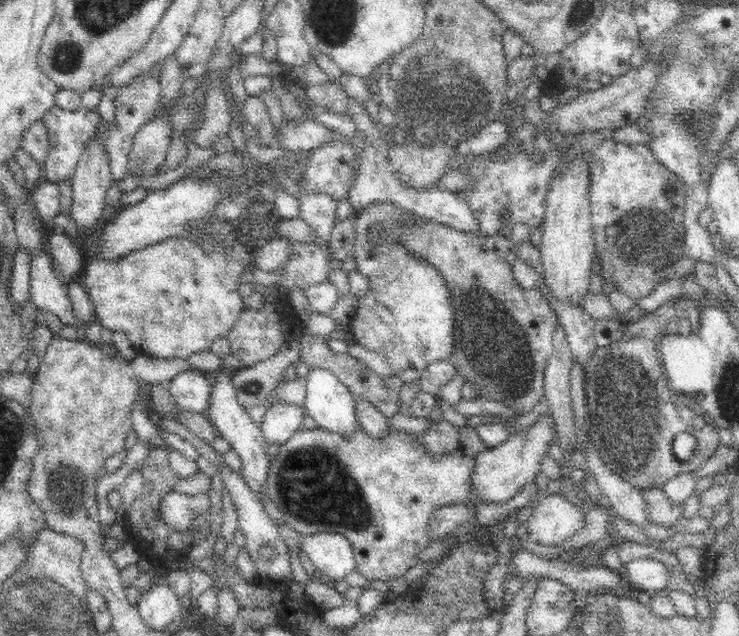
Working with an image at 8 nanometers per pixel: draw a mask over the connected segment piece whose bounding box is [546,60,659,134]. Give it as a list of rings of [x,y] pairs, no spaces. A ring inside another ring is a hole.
[[[646,62],[638,70],[628,70],[624,76],[614,79],[610,85],[597,91],[590,91],[568,104],[551,103],[548,106],[549,124],[566,130],[570,134],[604,130],[609,133],[618,128],[635,124],[640,111],[644,108],[645,98],[652,90],[657,79],[659,66]]]

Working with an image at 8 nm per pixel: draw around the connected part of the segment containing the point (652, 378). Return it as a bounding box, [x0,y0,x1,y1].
[584,299,723,491]

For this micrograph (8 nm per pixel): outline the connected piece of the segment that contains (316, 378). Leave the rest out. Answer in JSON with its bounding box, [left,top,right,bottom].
[305,370,363,438]

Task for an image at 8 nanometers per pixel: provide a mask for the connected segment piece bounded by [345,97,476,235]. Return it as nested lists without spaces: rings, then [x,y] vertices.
[[[348,97],[345,102],[345,114],[353,120],[355,130],[361,134],[359,174],[355,186],[347,196],[350,197],[351,208],[362,209],[372,204],[388,203],[404,213],[410,213],[410,215],[416,215],[422,219],[436,220],[461,232],[474,235],[474,230],[476,230],[474,215],[460,199],[456,199],[454,193],[440,192],[437,188],[420,192],[406,187],[401,182],[401,177],[391,162],[390,144],[386,141],[386,136],[380,130],[378,122],[366,110],[364,101],[356,101],[356,99]]]

